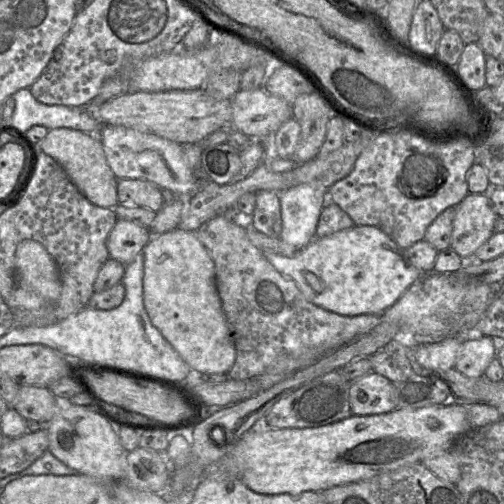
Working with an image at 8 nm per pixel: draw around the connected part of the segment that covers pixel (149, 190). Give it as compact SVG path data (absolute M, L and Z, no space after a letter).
M119 179L117 197L122 205L144 207L155 212L164 206L161 188L145 180Z

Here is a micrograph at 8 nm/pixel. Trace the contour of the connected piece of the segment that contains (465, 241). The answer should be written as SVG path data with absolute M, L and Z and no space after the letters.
M469 193L457 206L450 248L465 261L473 259L475 252L494 234L494 223L497 218L487 194Z

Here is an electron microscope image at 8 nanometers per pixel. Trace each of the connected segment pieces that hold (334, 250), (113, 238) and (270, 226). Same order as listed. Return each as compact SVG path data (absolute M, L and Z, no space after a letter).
M356 226L325 238L314 240L295 257L289 258L272 252L263 252L267 260L282 275L292 279L305 298L312 304L343 316L382 315L393 306L406 290L416 283L422 272L413 266L404 250L380 229Z
M118 219L107 238L109 256L128 265L143 252L151 238L149 227Z
M266 190L256 193L256 206L251 215L251 227L272 238L280 238L282 231L278 194Z

